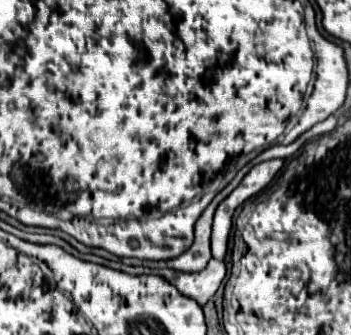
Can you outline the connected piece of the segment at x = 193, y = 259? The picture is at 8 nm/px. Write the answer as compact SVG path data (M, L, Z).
M228 185L214 197L214 201L206 207L206 211L196 221L196 237L194 243L176 259L166 261L166 267L182 271L182 273L196 273L206 267L206 263L212 259L210 255L210 231L212 231L212 215L218 207L218 203L228 195Z

